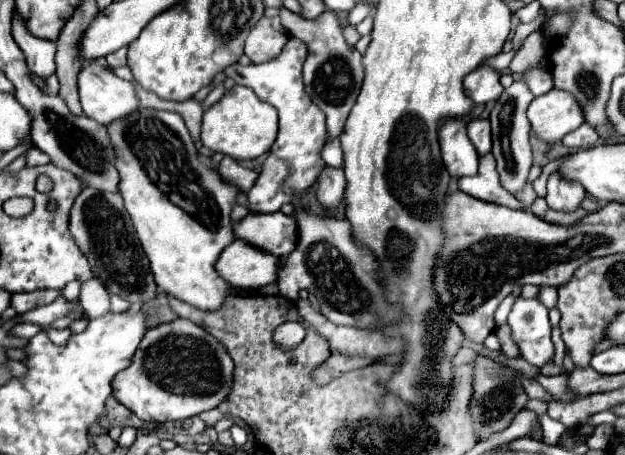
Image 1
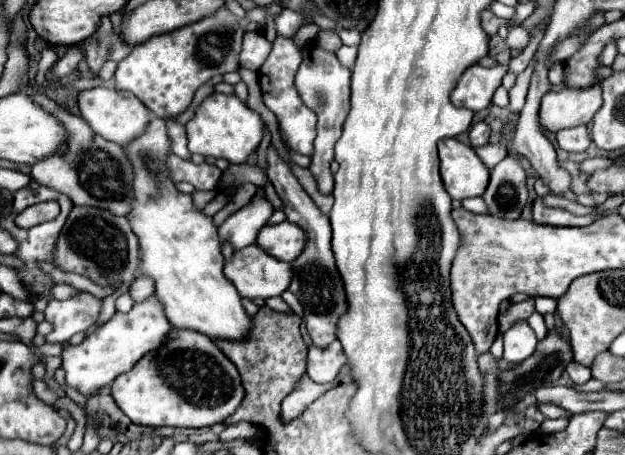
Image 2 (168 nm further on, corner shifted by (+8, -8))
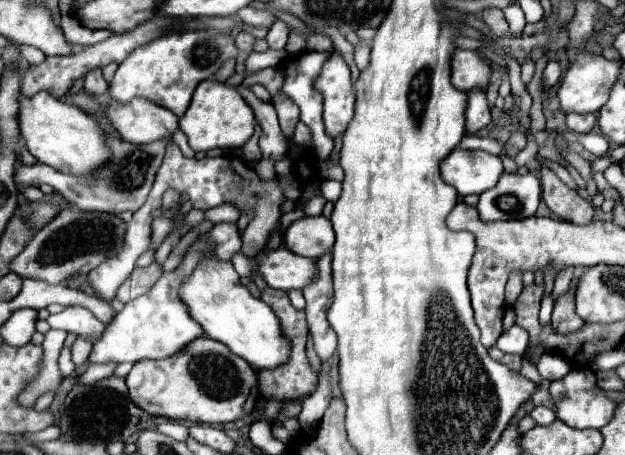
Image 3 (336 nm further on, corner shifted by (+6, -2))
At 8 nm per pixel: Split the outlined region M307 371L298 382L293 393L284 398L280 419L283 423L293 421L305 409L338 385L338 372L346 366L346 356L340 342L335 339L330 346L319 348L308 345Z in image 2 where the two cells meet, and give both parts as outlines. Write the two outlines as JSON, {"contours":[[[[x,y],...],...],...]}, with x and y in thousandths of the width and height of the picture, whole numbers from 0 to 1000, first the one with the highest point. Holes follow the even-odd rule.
{"contours":[[[[536,745],[528,760],[510,765],[493,758],[491,815],[498,835],[510,844],[533,842],[541,818],[554,804],[554,782],[544,752]]],[[[493,824],[482,829],[469,864],[454,875],[448,921],[453,930],[461,930],[477,919],[507,875],[522,866],[523,857],[533,855],[541,842],[541,833],[536,833],[533,842],[510,844],[498,835]]]]}

